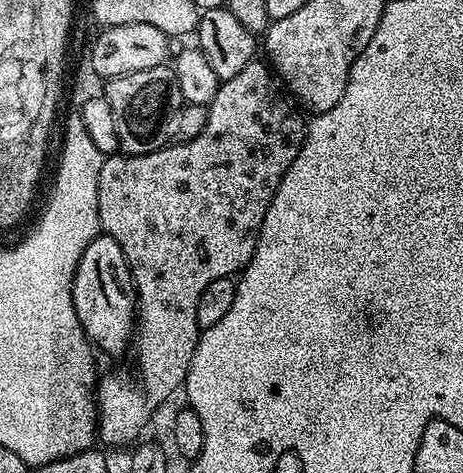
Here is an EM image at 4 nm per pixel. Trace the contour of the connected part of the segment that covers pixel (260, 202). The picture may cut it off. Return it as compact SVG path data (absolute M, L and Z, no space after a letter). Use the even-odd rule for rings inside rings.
M254 62L243 66L235 78L220 81L215 98L208 104L209 121L203 126L203 130L191 142L182 144L166 144L165 147L148 152L142 156L127 156L124 154L109 154L105 156L103 166L99 170L99 186L97 187L97 209L99 210L100 231L119 242L119 250L123 250L123 258L127 258L127 266L133 275L133 288L137 292L137 322L135 335L131 345L132 355L137 355L137 376L141 379L141 388L133 388L133 384L125 376L117 372L109 372L100 377L95 389L95 403L97 406L96 435L101 436L100 443L105 444L129 444L132 445L138 439L137 435L145 428L149 415L153 412L156 404L161 404L173 391L180 389L185 383L185 375L191 366L191 358L195 354L199 329L197 327L197 311L199 310L199 294L215 282L215 278L224 276L232 277L240 273L241 269L248 264L250 258L257 251L257 239L263 226L263 218L271 206L271 198L275 190L281 185L283 174L295 162L299 150L305 141L305 130L307 127L306 117L301 117L296 112L294 101L283 91L278 77L271 71L270 65L263 62Z

